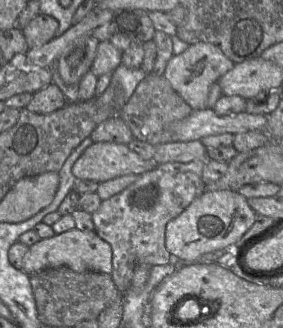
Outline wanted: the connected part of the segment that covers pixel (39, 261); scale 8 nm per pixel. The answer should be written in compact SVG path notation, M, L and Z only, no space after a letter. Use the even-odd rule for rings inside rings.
M72 229L51 238L40 239L37 243L29 246L23 258L22 270L27 274L38 271L65 266L76 272L95 271L106 274L112 272L112 249L111 246L100 238L95 231L82 231Z

